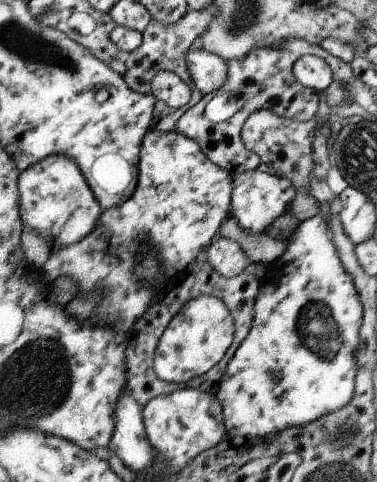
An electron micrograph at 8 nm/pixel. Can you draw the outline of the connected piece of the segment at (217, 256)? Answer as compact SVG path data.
M229 238L214 239L210 247L206 247L204 255L209 264L221 275L233 278L249 270L252 263L236 241Z

